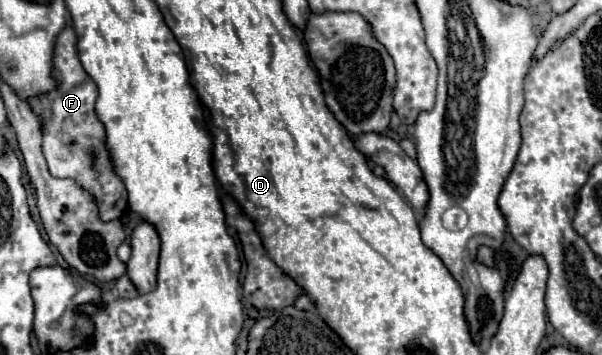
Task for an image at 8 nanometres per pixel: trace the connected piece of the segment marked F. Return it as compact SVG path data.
M68 23L54 43L52 77L56 81L56 89L30 97L28 105L42 125L42 151L50 173L54 177L74 177L78 185L82 185L82 189L94 193L100 201L102 221L114 221L128 211L128 193L124 183L112 171L110 157L104 147L104 127L94 113L98 89L78 59L76 43L78 37Z

